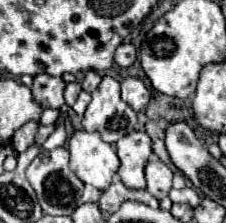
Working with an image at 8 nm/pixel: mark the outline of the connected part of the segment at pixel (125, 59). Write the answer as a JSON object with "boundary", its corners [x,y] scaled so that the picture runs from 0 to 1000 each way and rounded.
{"boundary":[[[544,193],[509,229],[509,283],[527,300],[571,300],[597,274],[597,211],[580,193]]]}

